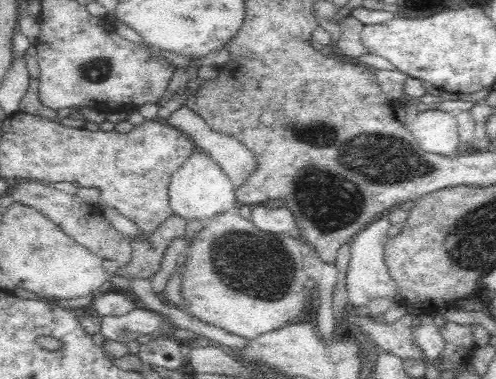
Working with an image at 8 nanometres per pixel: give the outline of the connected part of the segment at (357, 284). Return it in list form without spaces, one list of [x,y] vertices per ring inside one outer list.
[[[382,214],[352,238],[350,260],[348,260],[348,270],[346,270],[346,292],[348,292],[350,308],[354,308],[354,310],[360,306],[368,306],[368,302],[372,302],[376,298],[390,298],[394,302],[398,300],[398,294],[396,294],[398,286],[390,278],[390,274],[382,262],[384,246],[390,240],[390,236],[388,236],[390,228],[392,228],[392,224],[390,224],[388,214]]]

